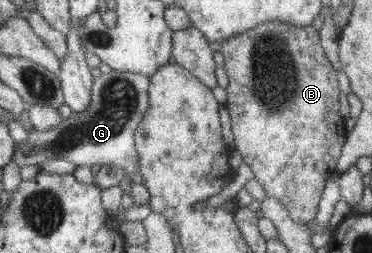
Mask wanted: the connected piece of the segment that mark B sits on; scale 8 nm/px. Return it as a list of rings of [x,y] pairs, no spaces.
[[[271,20],[269,22],[262,22],[251,30],[228,38],[222,43],[222,49],[220,50],[225,62],[224,69],[229,79],[229,84],[226,88],[227,102],[225,106],[229,112],[230,122],[232,123],[231,130],[234,138],[233,148],[241,155],[243,162],[251,167],[252,172],[256,176],[256,180],[260,181],[267,196],[274,196],[276,200],[286,208],[289,212],[289,217],[291,217],[295,223],[308,224],[312,223],[316,218],[322,192],[324,191],[327,179],[332,173],[336,172],[337,161],[347,135],[345,118],[339,115],[340,90],[336,70],[333,69],[333,65],[331,65],[319,44],[318,30],[312,24],[309,26],[293,26],[286,22]]]

